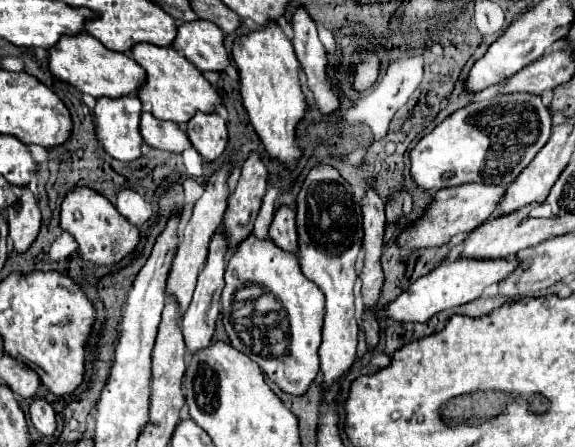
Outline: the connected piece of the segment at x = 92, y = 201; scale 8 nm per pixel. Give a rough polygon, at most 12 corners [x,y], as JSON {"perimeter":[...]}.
{"perimeter":[[78,186],[64,198],[60,226],[78,256],[120,262],[140,240],[102,194]]}

